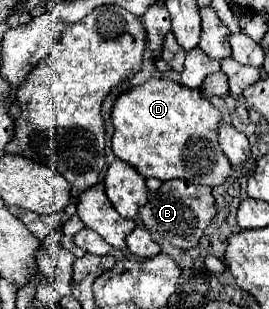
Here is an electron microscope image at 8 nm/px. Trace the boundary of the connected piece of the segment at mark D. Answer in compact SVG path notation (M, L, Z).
M148 79L116 99L112 123L114 155L132 165L146 179L184 179L196 185L220 187L234 173L218 145L222 113L198 89L182 87L170 79Z

